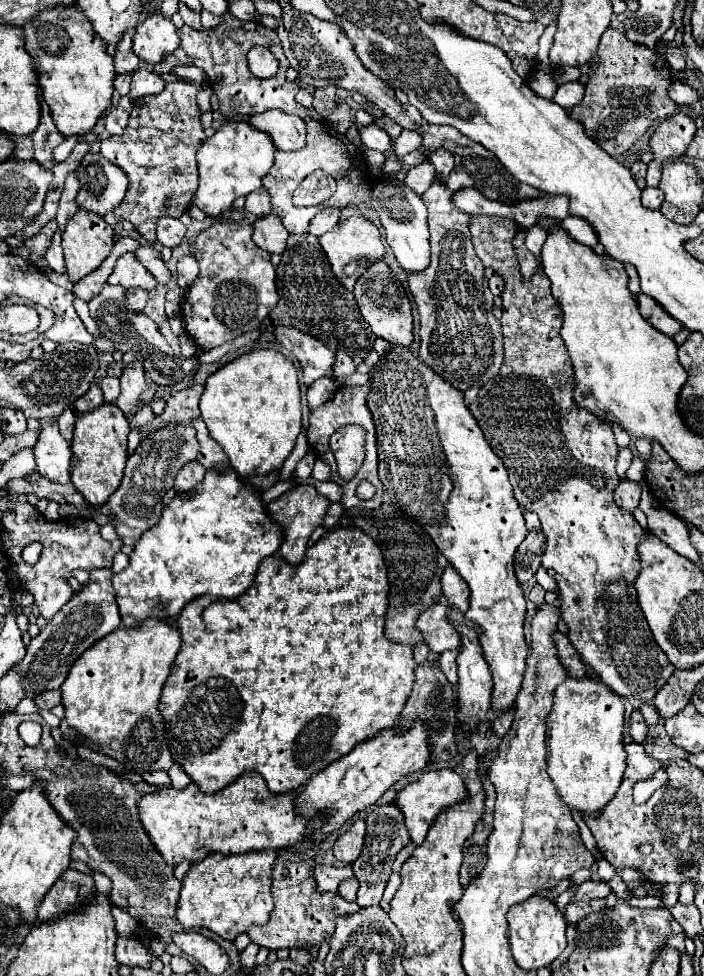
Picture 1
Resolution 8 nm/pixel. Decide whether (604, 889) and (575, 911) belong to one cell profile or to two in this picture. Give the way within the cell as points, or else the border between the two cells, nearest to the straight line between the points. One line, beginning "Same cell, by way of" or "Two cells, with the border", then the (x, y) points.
Two cells, with the border (572, 901), (595, 900), (598, 898), (606, 899)

